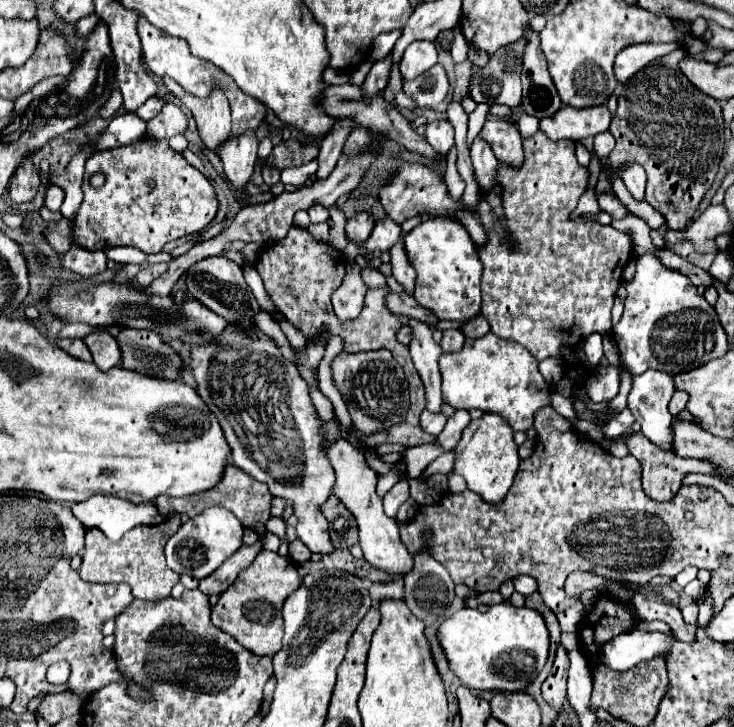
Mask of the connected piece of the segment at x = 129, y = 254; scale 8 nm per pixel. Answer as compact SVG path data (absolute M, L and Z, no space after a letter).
M118 246L118 248L108 248L104 250L106 256L110 258L107 261L107 268L114 270L116 263L118 264L144 264L146 262L146 254L138 248L124 248L124 246Z

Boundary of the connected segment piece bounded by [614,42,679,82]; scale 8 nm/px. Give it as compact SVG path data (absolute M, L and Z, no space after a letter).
M678 42L642 43L636 44L636 46L628 46L616 56L616 64L614 64L616 78L620 82L626 82L640 68L648 66L652 60L656 60L656 58L660 58L660 56L664 56L664 54L668 54L677 48L679 48Z

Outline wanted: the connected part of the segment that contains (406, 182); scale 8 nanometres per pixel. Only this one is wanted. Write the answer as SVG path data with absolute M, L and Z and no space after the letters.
M402 164L398 176L390 184L382 186L380 202L386 214L398 224L416 216L418 212L432 214L432 216L446 216L448 212L454 212L456 206L462 206L462 202L454 202L448 196L444 180L436 172L432 172L428 166L422 166L422 164Z

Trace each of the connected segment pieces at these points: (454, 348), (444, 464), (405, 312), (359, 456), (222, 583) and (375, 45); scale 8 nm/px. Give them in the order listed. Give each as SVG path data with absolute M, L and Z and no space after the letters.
M446 330L446 332L442 332L440 346L444 352L460 352L464 346L464 340L466 340L466 336L462 330Z
M453 450L443 453L426 468L419 480L425 481L430 476L437 473L448 475L449 473L453 472L454 462L455 454Z
M390 292L388 294L388 300L386 300L388 308L398 316L406 316L406 318L414 318L418 322L424 322L428 326L436 326L438 324L438 318L434 312L428 312L428 308L420 306L414 296L408 296L408 294L394 294Z
M322 432L322 448L336 472L336 484L334 494L346 504L346 508L354 514L360 530L360 546L364 552L364 558L368 564L372 564L378 570L388 572L392 578L402 578L414 568L414 558L408 554L404 542L398 534L398 524L394 518L388 518L382 510L382 500L376 494L376 472L366 464L362 450L352 446L346 438L340 438L336 442L328 442Z
M256 542L254 546L242 546L240 552L236 552L236 556L230 556L216 572L212 572L212 576L206 576L204 580L200 580L198 588L208 596L222 594L236 580L236 576L244 568L248 568L248 564L252 564L252 560L260 550L262 550L260 542Z
M400 30L396 32L386 32L386 34L380 34L376 36L376 40L372 42L372 50L370 50L370 58L374 62L382 60L388 56L388 52L392 52L392 44L396 44L396 40L400 38Z

